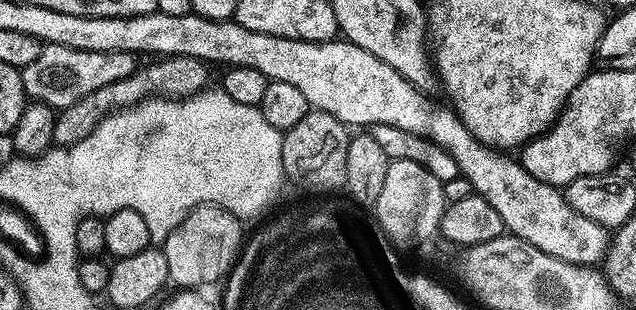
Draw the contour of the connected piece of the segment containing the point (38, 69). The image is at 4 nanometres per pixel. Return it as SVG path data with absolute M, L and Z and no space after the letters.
M48 44L41 50L37 62L29 62L29 66L21 69L23 90L32 101L62 110L73 106L73 102L81 102L81 98L93 94L93 90L101 90L101 86L109 86L109 82L117 82L134 72L135 60L129 52L90 52Z

